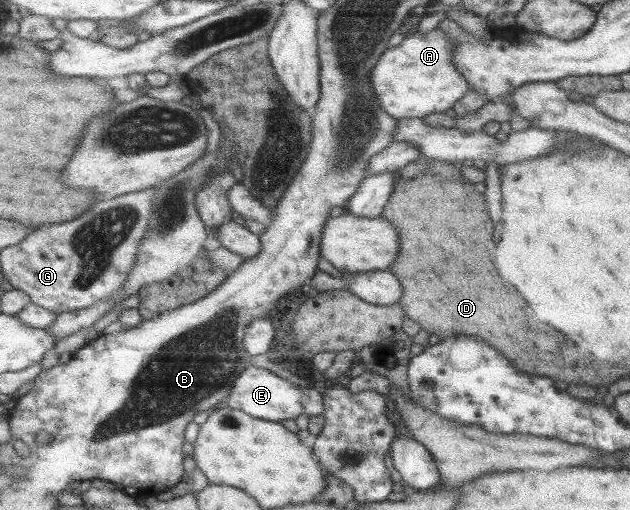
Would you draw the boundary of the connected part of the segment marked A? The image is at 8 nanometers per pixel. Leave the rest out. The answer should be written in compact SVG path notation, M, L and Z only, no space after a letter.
M437 28L425 34L415 32L398 46L387 50L371 74L371 85L380 100L380 105L397 119L424 118L429 113L443 113L447 108L451 108L454 102L471 88L467 85L467 80L463 79L463 75L459 75L452 65L450 58L453 56L453 50L455 45Z

